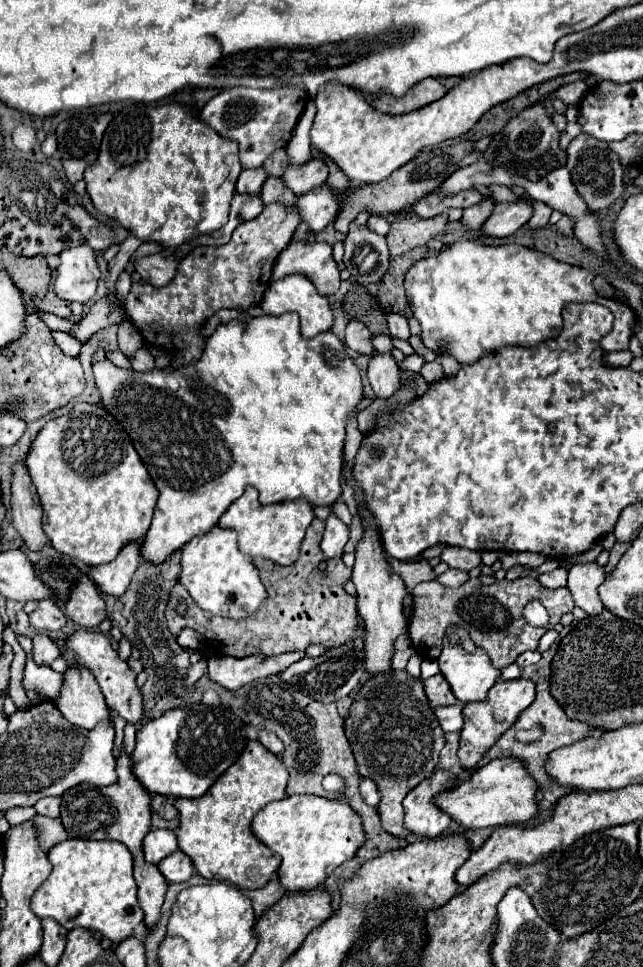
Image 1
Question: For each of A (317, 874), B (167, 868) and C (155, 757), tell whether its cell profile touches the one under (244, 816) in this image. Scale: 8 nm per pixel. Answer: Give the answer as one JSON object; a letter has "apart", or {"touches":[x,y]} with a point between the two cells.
{"A":{"touches":[263,841]},"B":{"touches":[188,857]},"C":{"touches":[217,779]}}

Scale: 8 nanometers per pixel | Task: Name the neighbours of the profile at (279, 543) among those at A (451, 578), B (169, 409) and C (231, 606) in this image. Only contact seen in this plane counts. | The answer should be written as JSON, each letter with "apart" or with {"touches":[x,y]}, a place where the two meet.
{"A":"apart","B":{"touches":[260,500]},"C":{"touches":[237,539]}}

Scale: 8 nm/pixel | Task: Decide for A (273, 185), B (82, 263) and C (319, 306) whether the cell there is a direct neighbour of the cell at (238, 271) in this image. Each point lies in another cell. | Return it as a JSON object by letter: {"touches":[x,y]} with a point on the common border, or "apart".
{"A":{"touches":[280,202]},"B":"apart","C":{"touches":[264,292]}}

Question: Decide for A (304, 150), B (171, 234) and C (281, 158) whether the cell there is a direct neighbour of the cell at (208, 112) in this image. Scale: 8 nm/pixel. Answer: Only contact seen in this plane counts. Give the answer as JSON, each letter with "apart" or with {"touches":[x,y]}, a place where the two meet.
{"A":{"touches":[297,121]},"B":{"touches":[223,136]},"C":{"touches":[272,153]}}

